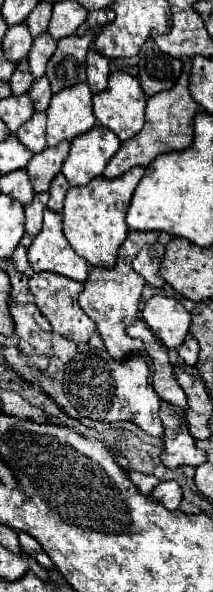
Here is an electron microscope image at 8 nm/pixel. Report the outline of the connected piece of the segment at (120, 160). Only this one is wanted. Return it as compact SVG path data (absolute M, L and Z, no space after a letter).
M189 62L183 68L183 74L179 76L177 84L171 90L163 90L147 100L147 112L145 112L145 126L135 136L121 144L117 154L107 164L103 176L105 178L117 178L119 174L131 170L133 166L147 166L151 160L155 160L159 154L171 152L171 150L185 150L193 142L193 116L197 112L197 102L189 94Z

